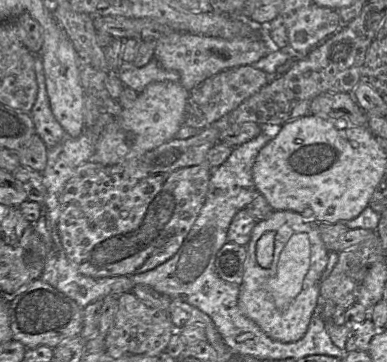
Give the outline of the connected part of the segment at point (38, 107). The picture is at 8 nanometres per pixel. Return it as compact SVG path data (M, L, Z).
M39 54L35 55L34 69L38 92L29 115L33 121L36 134L43 140L47 148L51 148L57 145L67 134L52 113L46 91L43 63Z

